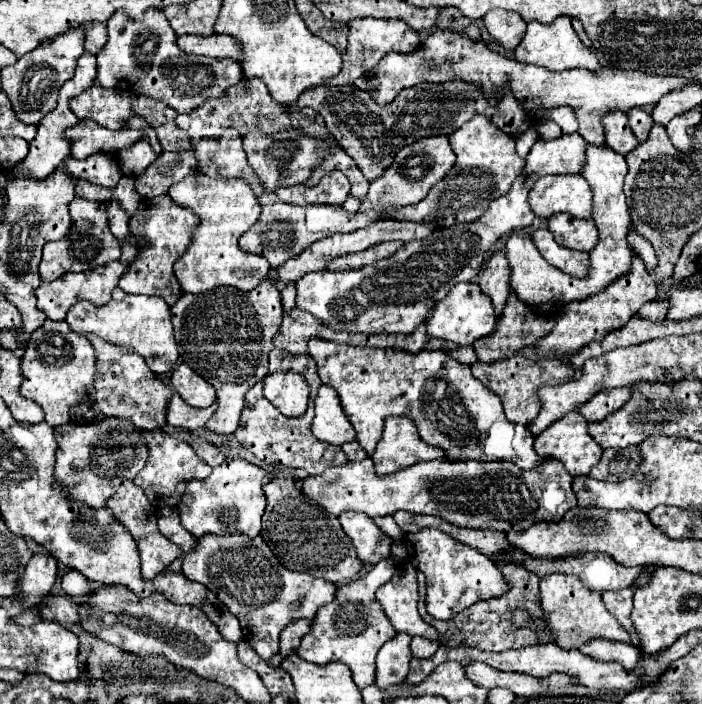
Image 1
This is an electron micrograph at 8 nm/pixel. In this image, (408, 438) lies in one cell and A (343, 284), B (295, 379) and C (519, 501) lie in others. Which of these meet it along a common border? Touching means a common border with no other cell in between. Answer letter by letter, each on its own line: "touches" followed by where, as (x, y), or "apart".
A: apart
B: apart
C: touches (400, 469)

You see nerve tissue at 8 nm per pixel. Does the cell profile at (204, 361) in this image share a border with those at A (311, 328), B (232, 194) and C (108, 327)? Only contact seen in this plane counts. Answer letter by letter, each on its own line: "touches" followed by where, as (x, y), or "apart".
A: touches (278, 329)
B: touches (228, 286)
C: touches (173, 335)

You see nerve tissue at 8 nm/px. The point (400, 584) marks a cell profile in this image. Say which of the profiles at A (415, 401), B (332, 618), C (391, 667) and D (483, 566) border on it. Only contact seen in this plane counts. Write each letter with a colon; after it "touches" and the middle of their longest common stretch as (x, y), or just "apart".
A: apart
B: touches (381, 604)
C: touches (404, 633)
D: touches (413, 564)

